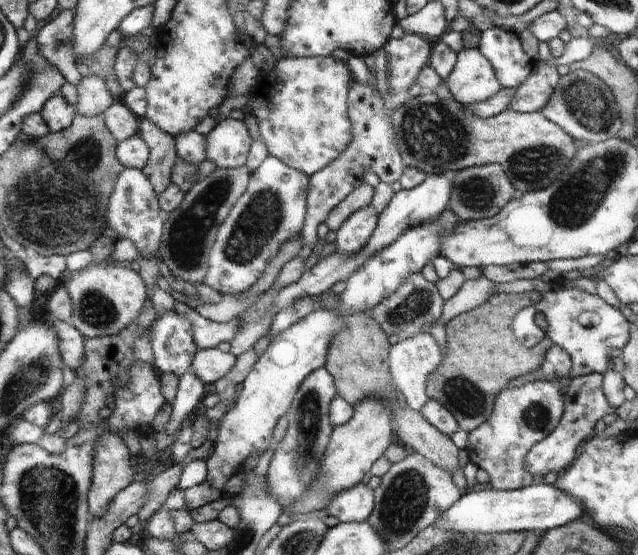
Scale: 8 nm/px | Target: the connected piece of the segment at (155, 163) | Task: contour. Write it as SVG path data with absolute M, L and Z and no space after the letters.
M147 117L141 119L140 124L140 135L145 138L150 151L149 161L145 164L145 176L149 178L156 196L160 199L161 193L172 185L172 169L179 161L175 151L175 138Z

